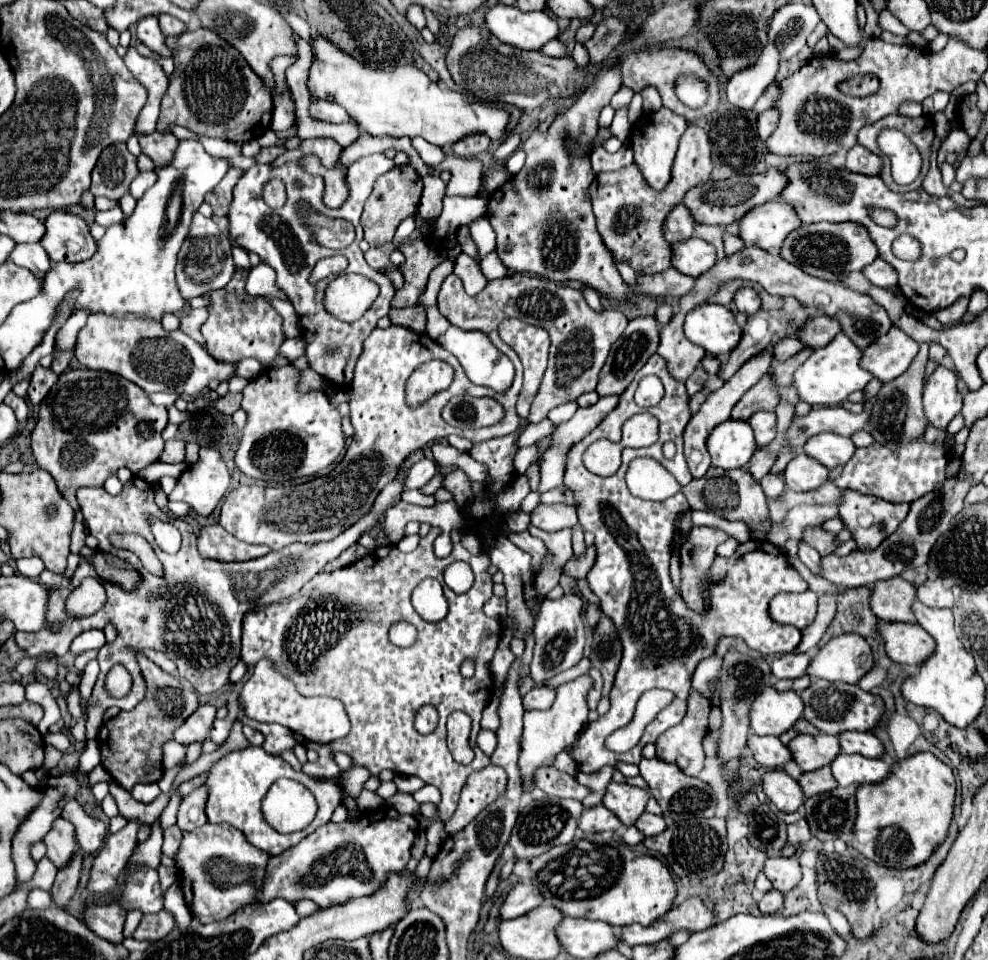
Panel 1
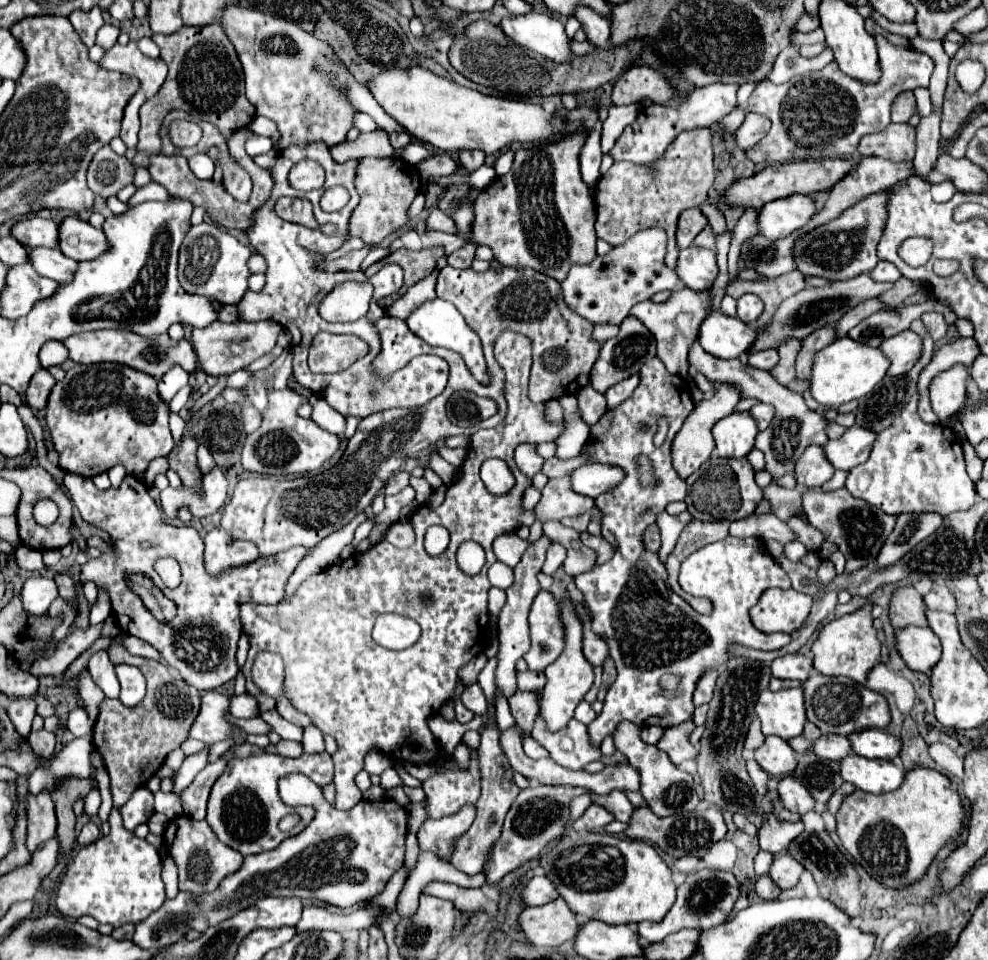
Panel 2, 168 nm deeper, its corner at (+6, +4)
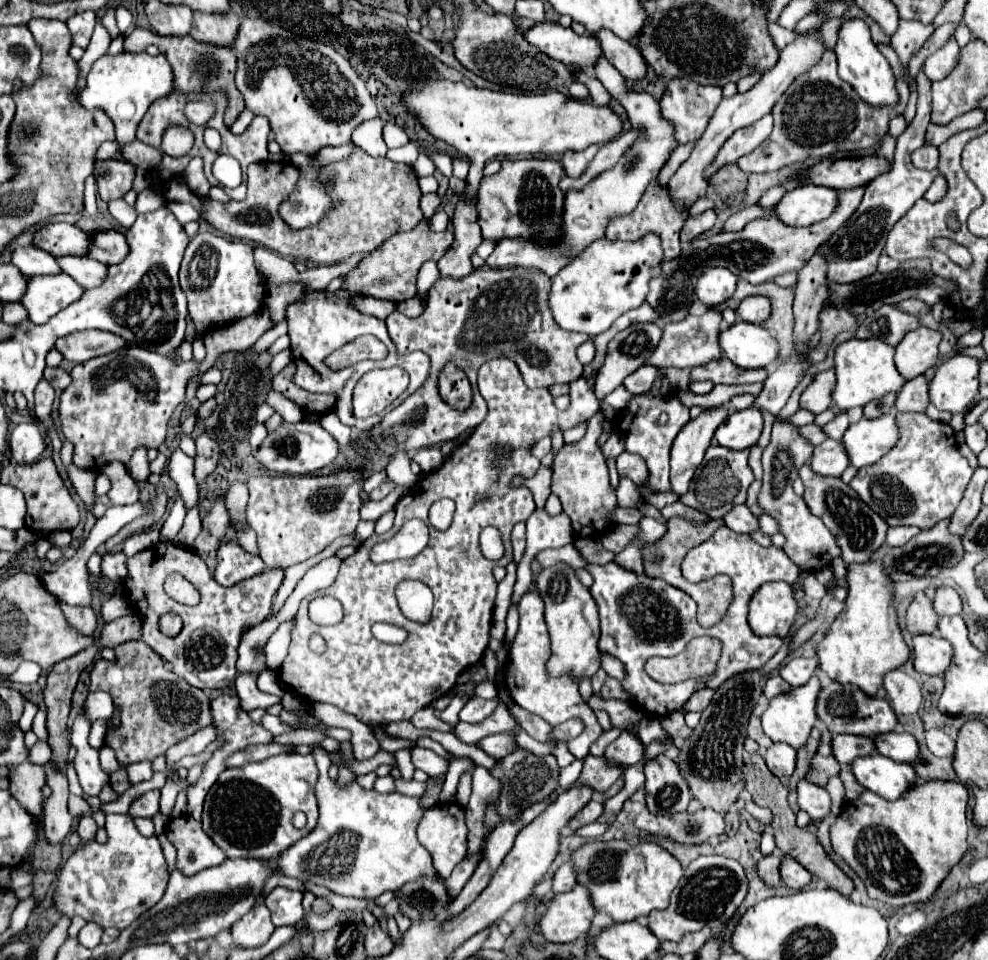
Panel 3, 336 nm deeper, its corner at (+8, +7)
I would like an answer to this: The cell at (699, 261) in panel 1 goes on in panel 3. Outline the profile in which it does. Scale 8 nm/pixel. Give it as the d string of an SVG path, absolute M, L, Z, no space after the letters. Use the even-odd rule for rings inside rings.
M711 268L697 280L695 294L705 306L713 308L733 296L733 292L737 290L737 282L739 278L727 268Z

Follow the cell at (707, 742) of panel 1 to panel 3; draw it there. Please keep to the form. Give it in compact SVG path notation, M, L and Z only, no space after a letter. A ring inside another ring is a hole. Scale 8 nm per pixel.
M670 714L661 718L661 726L673 738L685 739L691 735L692 729L685 724L683 714Z

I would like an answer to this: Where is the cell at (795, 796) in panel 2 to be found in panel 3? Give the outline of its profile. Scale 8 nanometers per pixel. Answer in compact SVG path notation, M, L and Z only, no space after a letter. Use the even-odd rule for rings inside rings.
M801 780L797 786L797 794L799 808L805 810L811 816L811 820L823 820L831 814L831 796L827 788L817 786L809 780Z

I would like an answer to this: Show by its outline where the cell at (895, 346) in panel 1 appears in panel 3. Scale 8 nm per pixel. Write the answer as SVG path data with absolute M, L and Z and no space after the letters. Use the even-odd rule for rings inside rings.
M917 328L909 332L903 342L895 348L895 366L903 378L911 380L915 376L925 374L939 360L939 342L941 332L931 328Z

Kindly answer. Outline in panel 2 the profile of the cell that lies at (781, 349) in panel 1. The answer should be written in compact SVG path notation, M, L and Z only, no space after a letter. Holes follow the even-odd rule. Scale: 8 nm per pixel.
M765 349L765 351L757 351L757 353L749 355L749 365L757 367L757 369L765 369L765 371L775 367L777 361L779 361L777 349Z

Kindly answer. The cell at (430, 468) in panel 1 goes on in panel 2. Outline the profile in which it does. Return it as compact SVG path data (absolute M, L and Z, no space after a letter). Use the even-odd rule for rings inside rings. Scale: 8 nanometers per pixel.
M397 471L395 475L391 475L391 479L387 481L387 485L385 485L385 495L395 495L395 493L399 493L403 487L407 487L409 485L409 473L407 471Z

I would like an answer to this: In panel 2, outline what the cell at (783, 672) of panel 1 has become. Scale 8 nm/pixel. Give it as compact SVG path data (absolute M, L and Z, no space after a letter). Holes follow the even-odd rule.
M801 653L783 655L783 657L777 657L771 663L773 677L777 677L777 679L797 679L801 683L809 677L809 669L811 669L811 659L801 655Z

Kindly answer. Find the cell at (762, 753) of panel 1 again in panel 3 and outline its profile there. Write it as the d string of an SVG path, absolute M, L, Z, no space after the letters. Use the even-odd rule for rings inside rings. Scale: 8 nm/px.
M773 744L765 750L765 762L775 776L791 776L795 770L797 752L787 744Z

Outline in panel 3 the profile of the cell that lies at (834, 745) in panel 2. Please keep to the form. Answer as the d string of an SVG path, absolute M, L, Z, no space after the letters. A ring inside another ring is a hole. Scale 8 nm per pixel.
M839 734L833 736L833 752L839 764L851 764L859 756L869 756L875 752L873 738L853 736L853 734Z

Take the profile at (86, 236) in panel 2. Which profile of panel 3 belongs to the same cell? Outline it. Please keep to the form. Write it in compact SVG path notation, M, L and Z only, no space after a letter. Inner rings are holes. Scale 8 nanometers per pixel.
M117 230L97 232L93 234L91 244L89 244L89 256L107 266L123 262L123 258L127 256L127 250L129 250L127 238Z

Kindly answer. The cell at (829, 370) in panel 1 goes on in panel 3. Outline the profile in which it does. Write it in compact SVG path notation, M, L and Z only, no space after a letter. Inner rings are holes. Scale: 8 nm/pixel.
M851 338L835 350L835 370L837 386L833 390L833 400L841 410L851 410L855 406L865 406L871 400L879 400L885 394L897 394L907 380L897 372L893 364L895 348L879 340L857 340Z

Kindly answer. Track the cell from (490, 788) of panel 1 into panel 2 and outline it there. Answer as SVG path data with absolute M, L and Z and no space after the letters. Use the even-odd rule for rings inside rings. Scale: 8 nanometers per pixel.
M463 805L451 817L435 819L433 823L425 821L417 833L419 847L445 859L451 851L453 839L463 835L471 827L473 819L475 819L475 805Z

